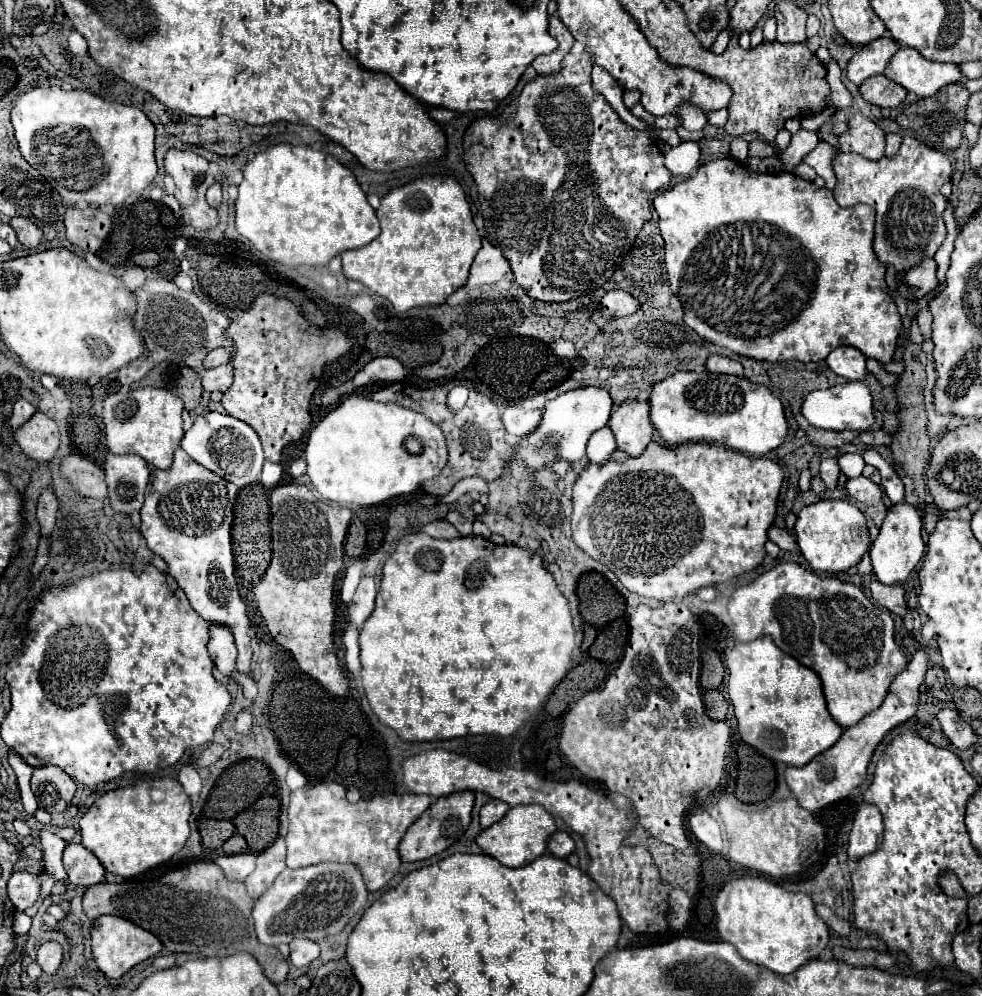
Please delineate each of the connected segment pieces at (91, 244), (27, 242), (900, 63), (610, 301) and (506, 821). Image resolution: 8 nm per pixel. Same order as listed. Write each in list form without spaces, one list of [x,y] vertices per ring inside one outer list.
[[[68,208],[64,214],[64,224],[68,240],[88,252],[101,250],[108,240],[108,232],[112,226],[108,214],[92,208]]]
[[[12,218],[10,220],[10,226],[16,230],[16,236],[18,236],[18,242],[22,244],[22,248],[36,248],[42,240],[42,230],[32,224],[28,218]]]
[[[902,46],[896,56],[892,56],[892,62],[888,62],[884,76],[920,98],[932,96],[942,86],[960,82],[964,78],[956,64],[930,62],[908,46]]]
[[[610,290],[602,298],[602,316],[604,318],[628,316],[628,314],[634,314],[638,308],[640,308],[638,300],[624,290]]]
[[[514,806],[510,812],[496,822],[494,826],[482,830],[476,836],[476,844],[484,850],[484,854],[496,858],[500,864],[508,868],[520,868],[534,862],[538,856],[546,852],[546,840],[556,832],[554,818],[542,806]]]

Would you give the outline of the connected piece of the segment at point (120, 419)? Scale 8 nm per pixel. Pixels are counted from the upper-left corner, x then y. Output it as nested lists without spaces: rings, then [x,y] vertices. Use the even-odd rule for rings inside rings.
[[[142,386],[123,394],[114,393],[104,400],[102,420],[106,426],[106,446],[112,454],[138,454],[152,468],[168,468],[174,450],[184,436],[182,428],[182,400],[164,388]],[[152,424],[152,428],[150,428]]]

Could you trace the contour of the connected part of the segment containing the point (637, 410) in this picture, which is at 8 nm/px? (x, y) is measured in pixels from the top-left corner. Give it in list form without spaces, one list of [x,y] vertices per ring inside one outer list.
[[[626,400],[624,404],[614,406],[608,426],[616,436],[618,448],[630,456],[640,456],[654,434],[646,400]]]

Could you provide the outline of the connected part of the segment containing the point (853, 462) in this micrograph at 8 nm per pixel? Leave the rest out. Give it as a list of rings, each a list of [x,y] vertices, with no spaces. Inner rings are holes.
[[[842,454],[840,458],[838,458],[838,464],[840,464],[840,468],[842,468],[842,472],[848,476],[848,478],[852,478],[852,476],[860,476],[860,472],[862,472],[862,468],[864,468],[864,462],[862,462],[862,458],[856,458],[856,454]]]

